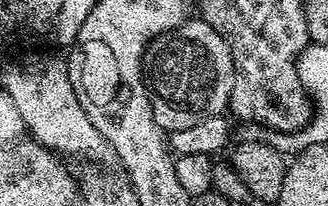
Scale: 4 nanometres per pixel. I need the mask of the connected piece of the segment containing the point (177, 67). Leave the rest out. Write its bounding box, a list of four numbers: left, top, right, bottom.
[143,19,235,131]

